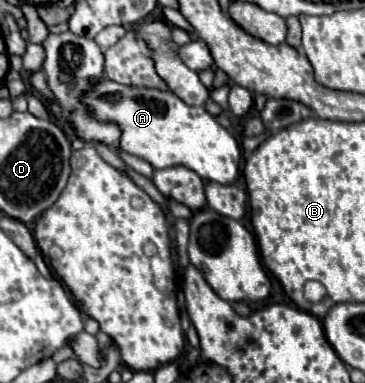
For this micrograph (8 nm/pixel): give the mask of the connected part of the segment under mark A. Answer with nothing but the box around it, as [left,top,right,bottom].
[84,78,240,184]

